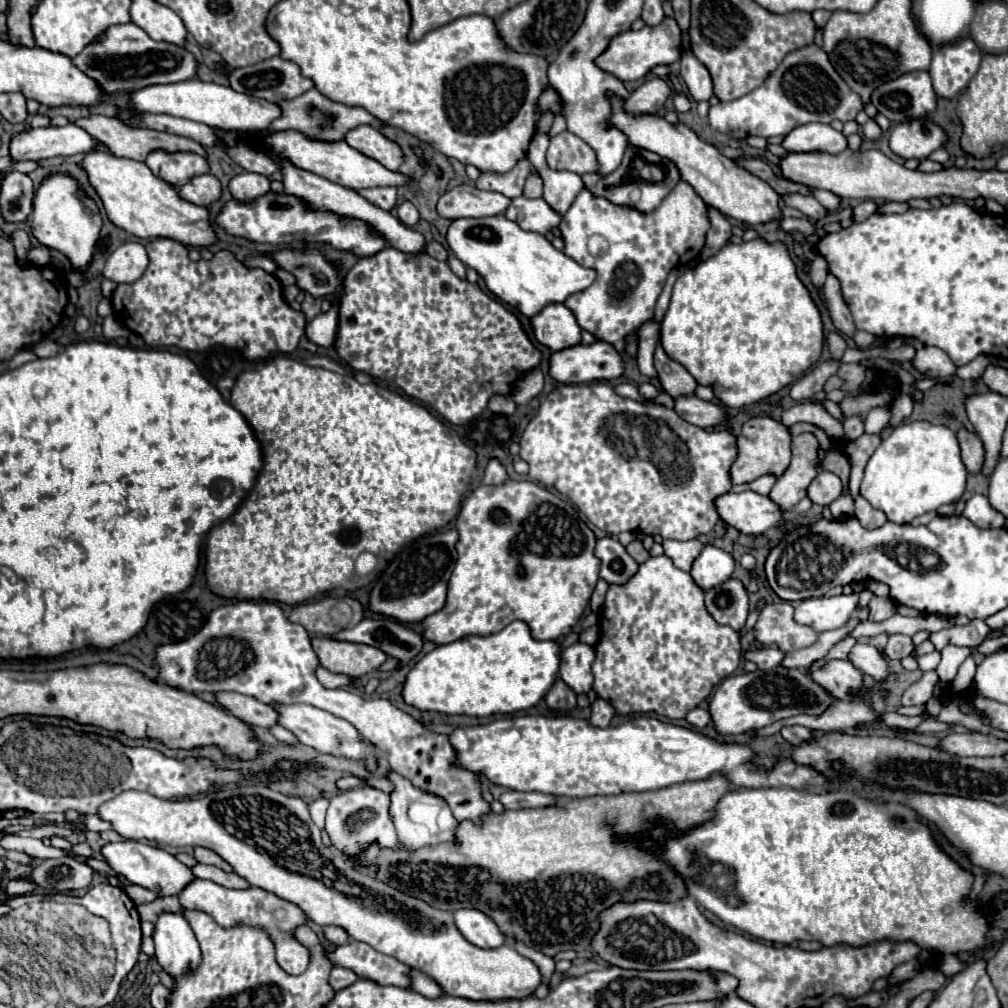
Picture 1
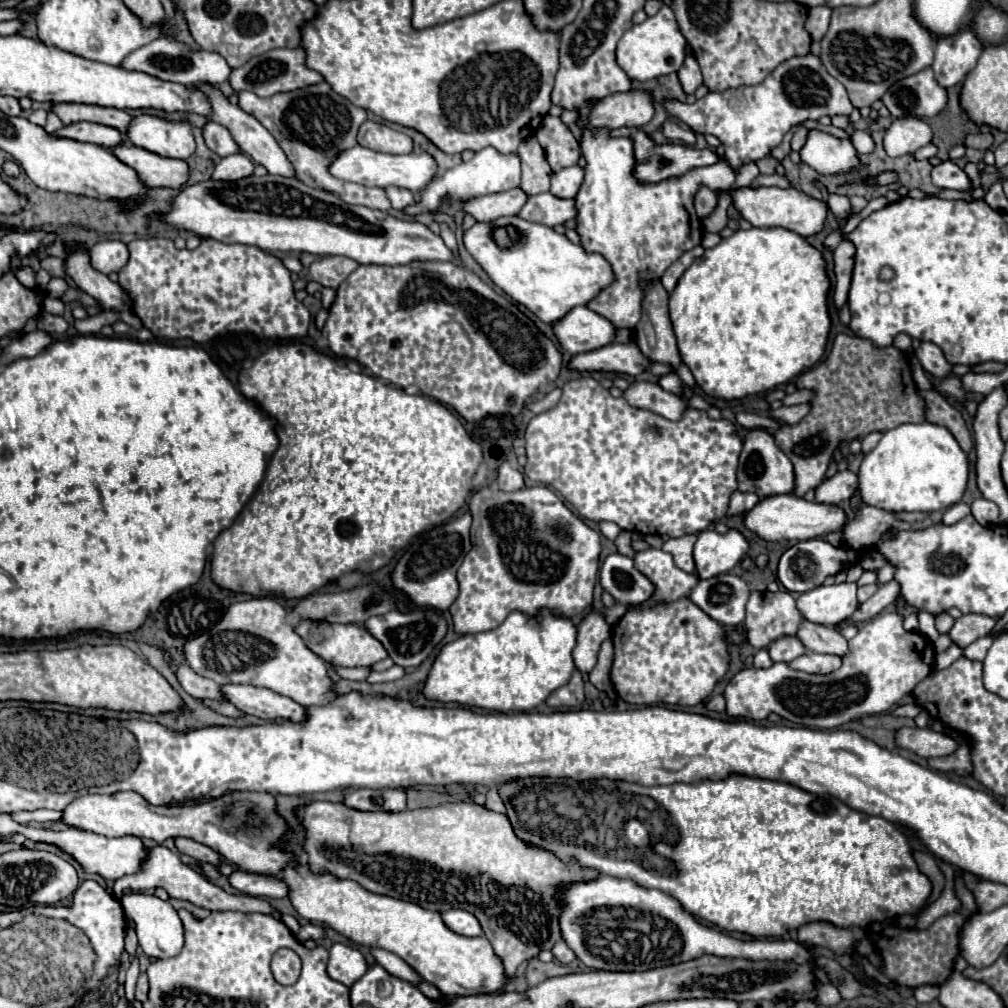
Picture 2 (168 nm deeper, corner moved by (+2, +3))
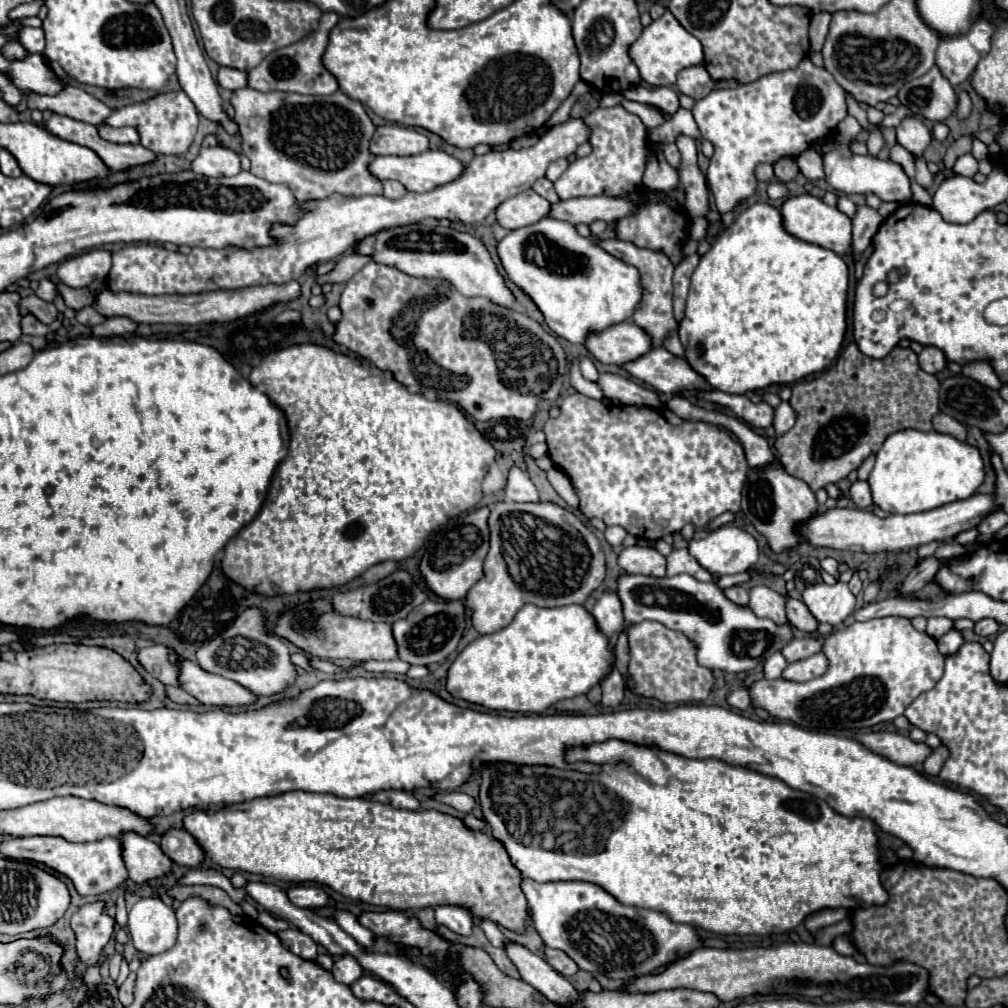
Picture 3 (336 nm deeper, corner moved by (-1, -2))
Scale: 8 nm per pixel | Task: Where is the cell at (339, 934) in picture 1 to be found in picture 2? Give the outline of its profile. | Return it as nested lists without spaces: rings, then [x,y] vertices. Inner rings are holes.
[[[304,924],[304,926],[300,926],[296,940],[304,944],[306,940],[320,940],[322,936],[324,936],[324,928],[320,928],[318,924]]]

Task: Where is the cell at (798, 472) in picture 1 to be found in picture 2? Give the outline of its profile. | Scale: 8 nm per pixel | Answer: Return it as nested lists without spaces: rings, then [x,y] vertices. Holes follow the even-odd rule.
[[[838,334],[834,338],[832,350],[824,362],[818,366],[802,372],[796,380],[798,390],[812,390],[814,396],[810,398],[810,412],[792,426],[782,426],[774,432],[774,442],[790,462],[794,462],[796,472],[796,496],[804,496],[808,490],[816,488],[828,470],[828,464],[832,462],[834,452],[840,448],[842,442],[862,440],[870,432],[886,432],[890,428],[896,428],[904,422],[924,422],[926,420],[926,402],[918,394],[916,382],[912,378],[912,366],[910,366],[910,352],[902,352],[894,346],[888,348],[876,348],[870,340]]]

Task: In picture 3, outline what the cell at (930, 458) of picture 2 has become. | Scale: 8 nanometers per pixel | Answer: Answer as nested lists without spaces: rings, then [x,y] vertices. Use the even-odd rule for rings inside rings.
[[[901,429],[889,435],[883,447],[877,451],[875,467],[867,479],[873,495],[873,503],[887,513],[921,513],[937,509],[945,503],[967,499],[975,493],[975,489],[983,483],[983,461],[975,447],[957,441],[955,437],[937,433],[937,431],[917,431],[917,429]]]

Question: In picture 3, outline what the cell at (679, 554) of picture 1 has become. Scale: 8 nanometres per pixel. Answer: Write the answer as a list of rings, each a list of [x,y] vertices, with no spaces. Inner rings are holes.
[[[673,549],[671,555],[667,557],[667,575],[673,577],[673,575],[679,575],[679,573],[687,573],[699,581],[711,581],[711,573],[705,571],[695,557],[691,557],[689,549]]]

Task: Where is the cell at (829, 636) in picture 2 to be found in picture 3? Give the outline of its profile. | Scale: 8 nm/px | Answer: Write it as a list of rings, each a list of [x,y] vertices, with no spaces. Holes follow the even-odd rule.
[[[789,597],[789,601],[787,601],[787,619],[795,629],[799,629],[803,633],[817,633],[817,619],[809,613],[805,603],[799,601],[799,599]]]

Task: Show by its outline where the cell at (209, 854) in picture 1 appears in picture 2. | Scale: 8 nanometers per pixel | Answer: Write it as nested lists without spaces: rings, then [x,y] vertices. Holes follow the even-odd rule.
[[[174,838],[174,844],[176,844],[176,848],[178,848],[180,854],[186,854],[186,856],[190,856],[194,860],[210,862],[210,864],[218,864],[220,862],[218,854],[210,846],[200,844],[200,842],[192,840],[192,838]]]

